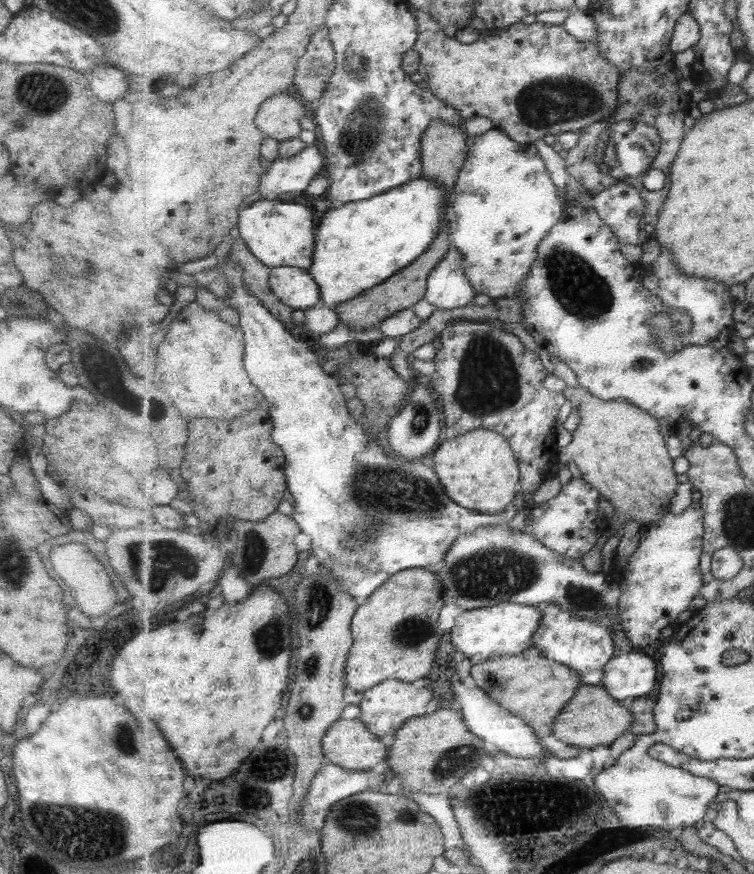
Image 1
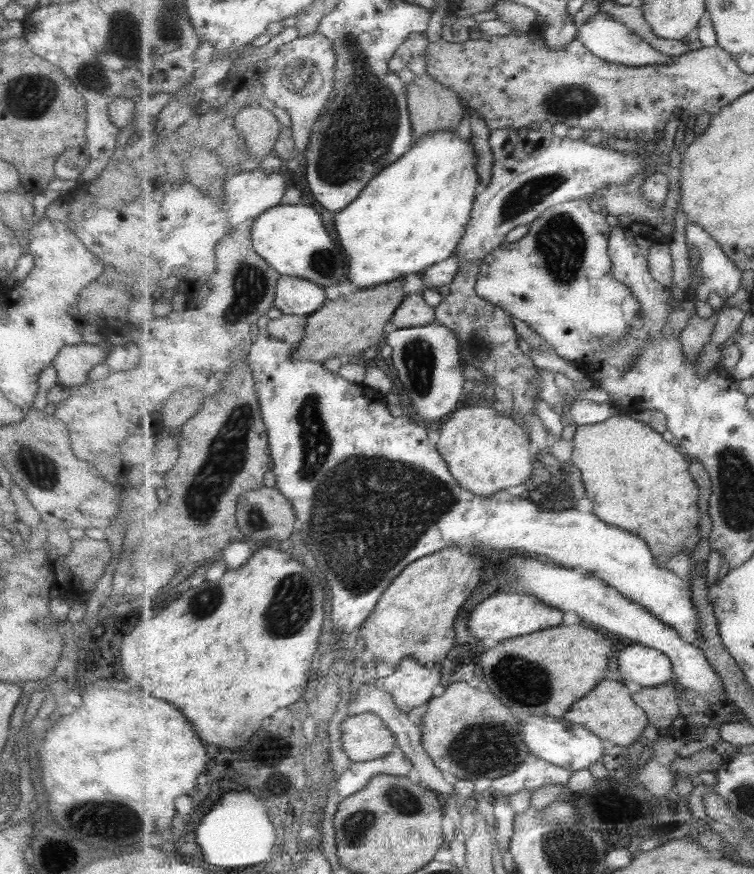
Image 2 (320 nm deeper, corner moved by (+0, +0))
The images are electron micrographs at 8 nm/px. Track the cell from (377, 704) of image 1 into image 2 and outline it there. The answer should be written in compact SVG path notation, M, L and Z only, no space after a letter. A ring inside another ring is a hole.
M409 657L402 660L393 674L380 684L394 696L395 702L405 712L411 712L413 708L432 700L435 688L443 682L442 674L438 668Z

